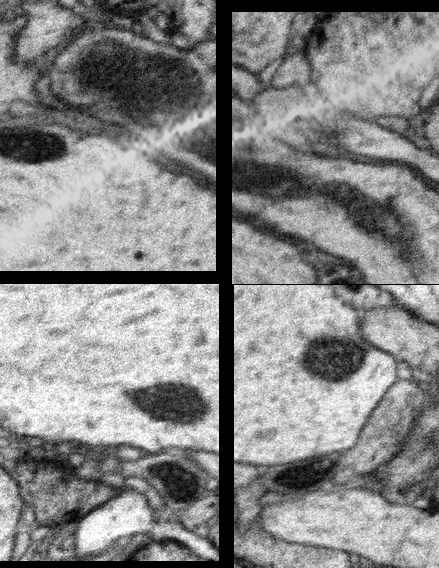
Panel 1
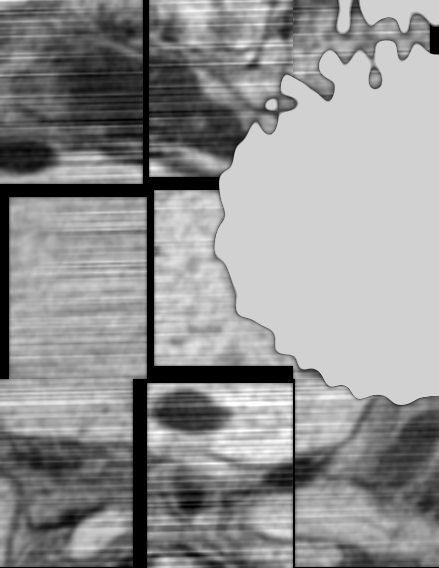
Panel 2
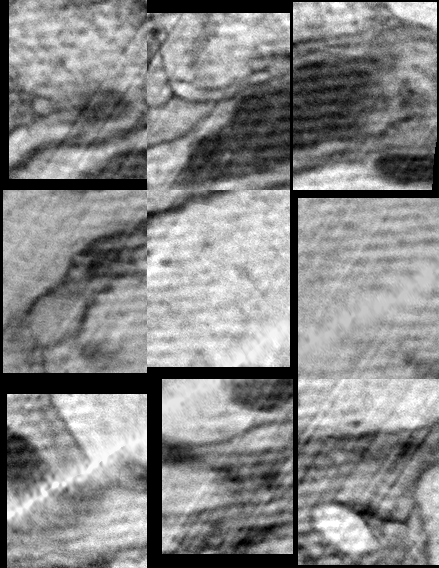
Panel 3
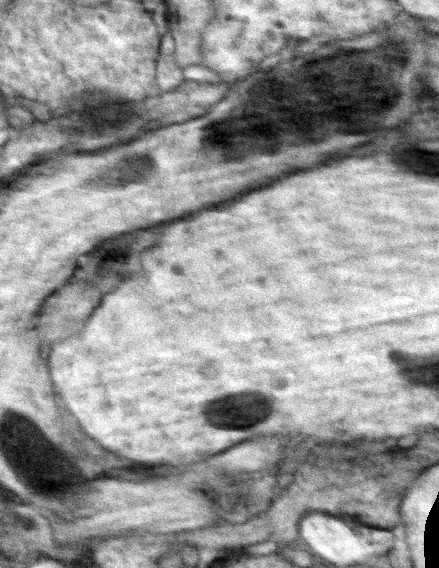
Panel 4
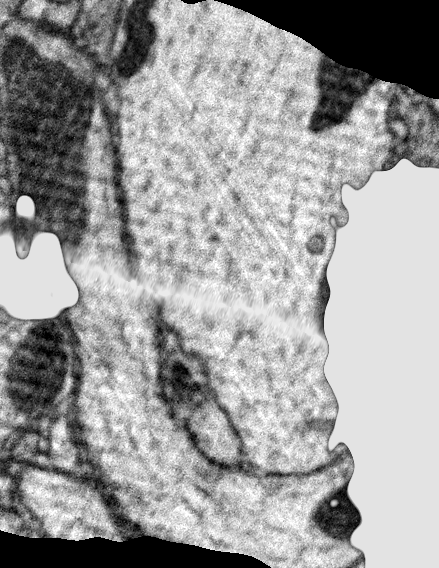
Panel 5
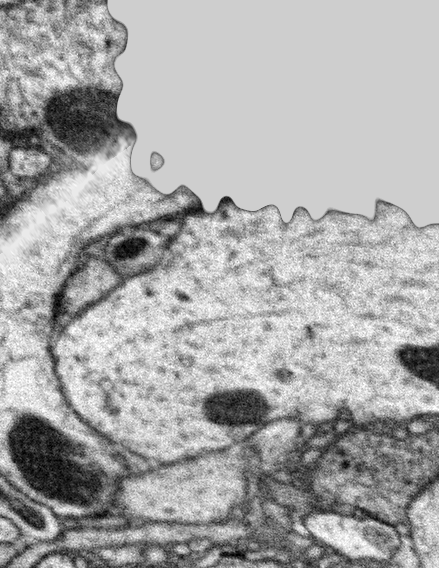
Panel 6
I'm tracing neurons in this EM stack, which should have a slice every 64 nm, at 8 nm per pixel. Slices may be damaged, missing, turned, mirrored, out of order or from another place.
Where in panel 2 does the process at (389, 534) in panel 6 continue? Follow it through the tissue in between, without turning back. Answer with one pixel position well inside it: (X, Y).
(91, 536)

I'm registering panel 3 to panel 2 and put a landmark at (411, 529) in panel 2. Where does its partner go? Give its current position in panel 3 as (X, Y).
(44, 539)

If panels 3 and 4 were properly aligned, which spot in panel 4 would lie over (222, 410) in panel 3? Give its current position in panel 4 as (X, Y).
(199, 431)

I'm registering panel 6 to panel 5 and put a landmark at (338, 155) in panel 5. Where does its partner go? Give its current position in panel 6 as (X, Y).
(377, 378)

